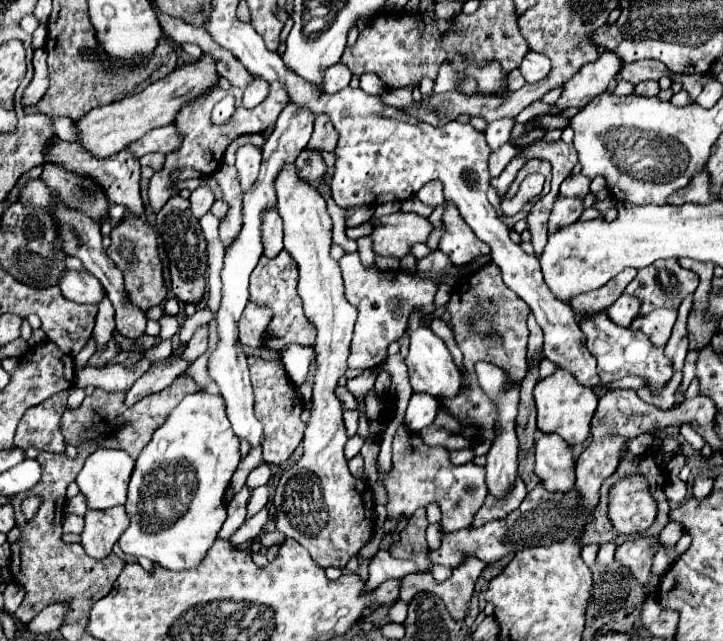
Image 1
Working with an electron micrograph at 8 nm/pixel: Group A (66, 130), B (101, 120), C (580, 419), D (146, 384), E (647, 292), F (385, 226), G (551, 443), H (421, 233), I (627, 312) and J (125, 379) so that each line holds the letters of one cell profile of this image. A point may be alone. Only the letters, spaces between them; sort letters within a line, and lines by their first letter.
A
B
C
D
E
F H
G
I
J

